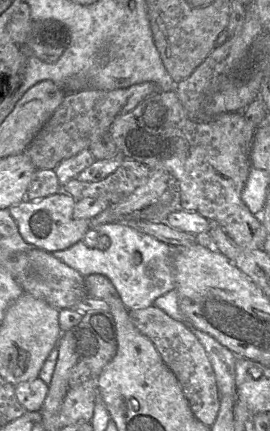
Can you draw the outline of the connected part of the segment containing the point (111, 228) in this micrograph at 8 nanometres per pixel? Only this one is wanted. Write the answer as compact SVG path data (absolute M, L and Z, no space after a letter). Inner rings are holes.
M103 223L93 229L96 229L99 235L107 235L110 238L111 244L107 250L92 249L79 241L52 254L84 277L92 274L107 277L129 311L151 306L157 298L176 290L174 257L177 247L137 231L126 223ZM135 252L140 253L142 257L138 265L133 265L132 257Z

